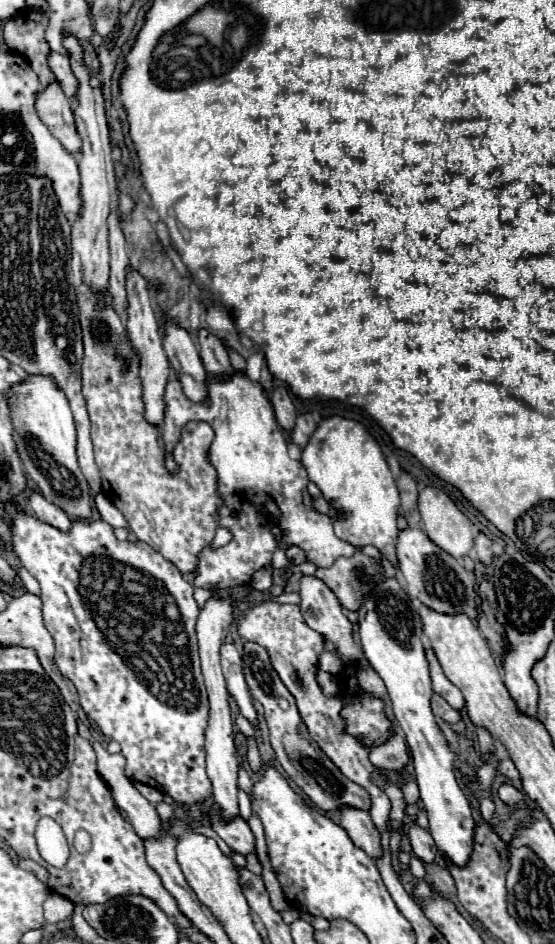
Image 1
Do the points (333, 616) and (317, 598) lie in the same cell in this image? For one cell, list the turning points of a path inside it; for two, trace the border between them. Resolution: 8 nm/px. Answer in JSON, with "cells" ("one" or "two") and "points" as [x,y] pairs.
{"cells":"one","points":[[324,609]]}

